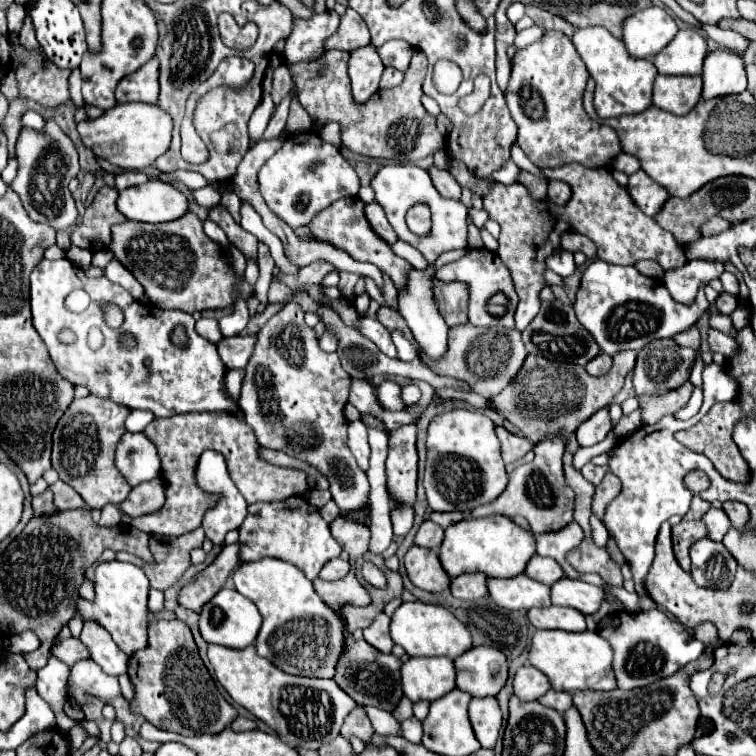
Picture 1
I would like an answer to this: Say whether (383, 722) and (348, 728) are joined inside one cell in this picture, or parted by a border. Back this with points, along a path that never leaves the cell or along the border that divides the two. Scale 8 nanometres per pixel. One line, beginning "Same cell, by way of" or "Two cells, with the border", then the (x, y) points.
Two cells, with the border (365, 706), (365, 710), (367, 711), (368, 717), (371, 719), (371, 722), (373, 723), (375, 732)

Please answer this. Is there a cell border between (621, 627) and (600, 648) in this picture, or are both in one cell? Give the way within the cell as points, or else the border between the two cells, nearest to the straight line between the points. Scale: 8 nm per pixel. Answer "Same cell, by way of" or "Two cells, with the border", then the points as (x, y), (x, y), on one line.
Two cells, with the border (598, 631), (599, 634), (604, 639), (607, 639), (611, 643), (611, 646), (613, 647), (613, 668), (617, 679), (617, 688)

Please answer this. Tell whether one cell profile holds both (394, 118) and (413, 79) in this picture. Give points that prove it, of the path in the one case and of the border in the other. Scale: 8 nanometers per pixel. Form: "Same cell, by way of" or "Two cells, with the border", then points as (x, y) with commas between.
Same cell, by way of (401, 99)

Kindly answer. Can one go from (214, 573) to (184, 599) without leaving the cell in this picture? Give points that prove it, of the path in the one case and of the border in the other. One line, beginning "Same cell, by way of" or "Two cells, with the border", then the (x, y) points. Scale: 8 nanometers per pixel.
Same cell, by way of (196, 585)

